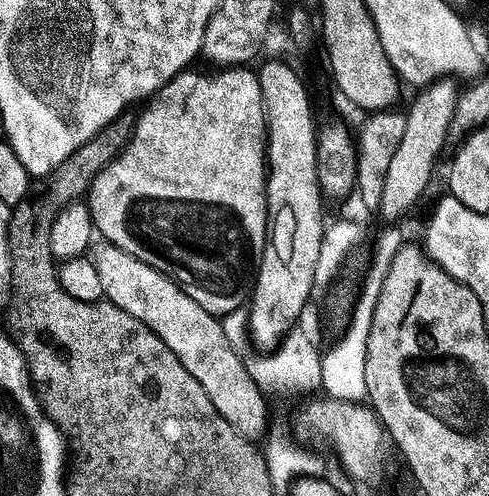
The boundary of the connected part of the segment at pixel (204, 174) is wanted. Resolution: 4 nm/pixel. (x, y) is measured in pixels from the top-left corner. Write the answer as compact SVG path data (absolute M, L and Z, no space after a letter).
M215 68L212 69L212 74L191 74L192 72L184 72L176 76L176 78L172 78L170 82L167 83L166 86L163 87L162 90L159 91L158 94L154 95L151 107L148 108L147 111L144 112L143 115L138 115L136 124L135 124L135 132L131 135L131 141L127 144L127 149L123 151L122 154L119 155L118 158L115 158L110 162L108 166L103 169L103 171L97 175L95 175L90 187L89 187L89 207L91 209L91 216L94 222L94 229L98 231L100 235L106 241L114 243L114 245L120 242L120 230L122 230L122 220L123 213L127 208L129 202L132 202L132 199L139 198L142 195L164 195L167 198L190 198L190 199L202 199L203 201L211 201L211 202L220 202L226 203L227 206L233 206L235 210L239 212L246 219L247 226L250 226L250 230L255 230L255 234L269 234L269 207L267 205L267 175L269 173L269 167L267 165L267 109L265 108L265 104L263 103L263 89L261 88L261 84L259 83L259 75L251 68Z

